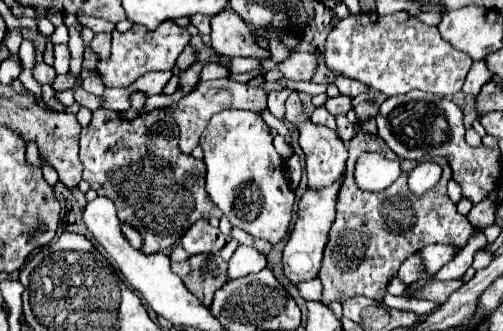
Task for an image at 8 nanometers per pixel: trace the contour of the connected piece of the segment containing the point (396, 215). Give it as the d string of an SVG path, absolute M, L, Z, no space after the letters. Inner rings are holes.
M356 134L352 138L348 152L350 156L344 172L344 188L340 190L336 220L330 228L328 244L324 248L324 258L318 272L318 278L322 282L322 304L354 296L366 296L382 302L390 278L396 276L398 268L412 252L428 244L456 244L458 248L464 248L468 238L478 232L466 216L458 214L456 204L446 194L446 184L452 176L446 158L434 158L434 162L442 166L442 176L438 184L430 188L430 192L414 196L408 188L408 174L412 168L418 166L416 160L404 160L400 164L402 174L386 190L366 192L354 182L354 166L360 154L378 152L388 160L394 160L396 156L392 154L392 150L388 150L388 146L384 146L382 138L364 138L362 134Z

